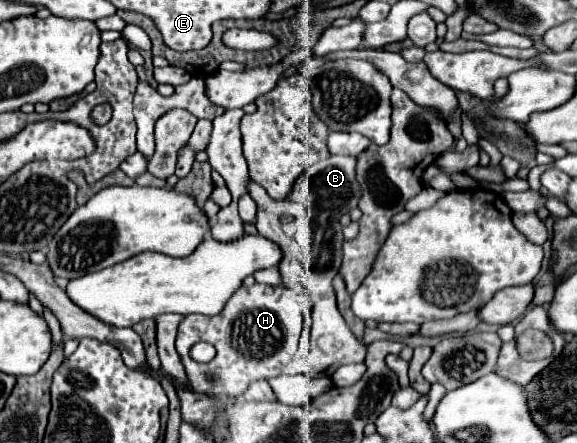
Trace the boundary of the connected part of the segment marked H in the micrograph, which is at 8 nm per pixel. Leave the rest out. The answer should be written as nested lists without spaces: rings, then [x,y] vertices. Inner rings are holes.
[[[266,284],[242,286],[232,300],[228,300],[220,316],[184,316],[178,326],[176,350],[192,388],[196,388],[196,392],[228,392],[240,396],[250,382],[280,376],[284,364],[288,364],[298,350],[304,318],[298,294],[284,286]],[[200,340],[216,348],[216,356],[208,364],[198,364],[188,354]]]

